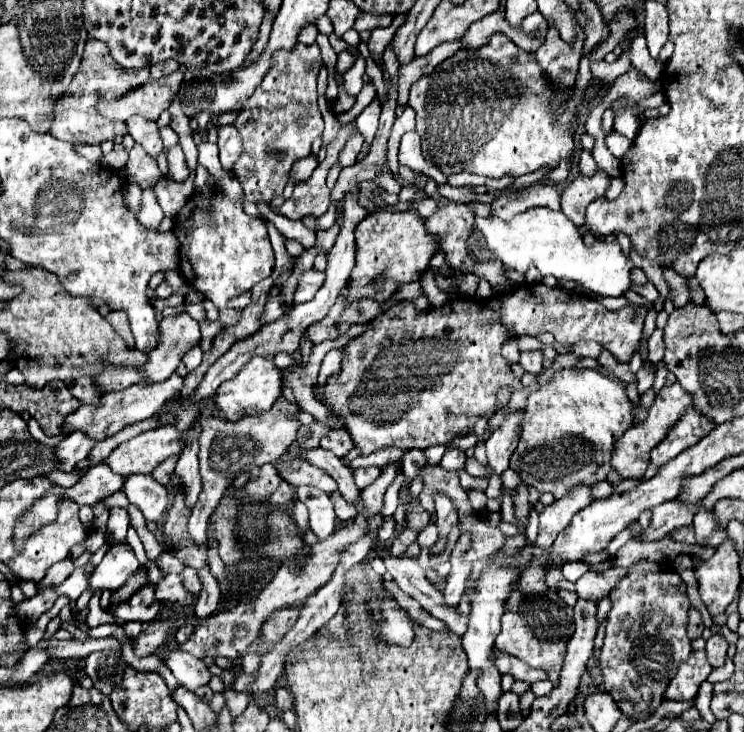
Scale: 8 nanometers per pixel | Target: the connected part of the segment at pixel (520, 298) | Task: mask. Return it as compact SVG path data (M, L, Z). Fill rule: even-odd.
M544 283L518 285L510 293L494 295L488 301L458 295L446 301L442 307L430 307L426 311L418 311L410 299L402 299L376 319L364 323L362 335L354 337L340 349L340 371L326 379L322 395L318 395L314 387L314 397L318 397L320 403L324 403L332 413L336 413L336 417L344 421L346 431L364 457L384 447L426 449L432 445L444 445L454 437L472 435L480 417L490 419L498 407L496 395L500 389L508 387L512 391L520 391L524 387L512 369L508 369L510 365L502 357L502 345L506 341L514 339L516 335L538 337L542 333L552 333L558 343L578 343L582 339L592 339L608 349L616 359L630 361L632 353L638 349L646 313L646 307L634 303L628 303L618 311L608 311L592 297L566 291L562 287L546 287Z

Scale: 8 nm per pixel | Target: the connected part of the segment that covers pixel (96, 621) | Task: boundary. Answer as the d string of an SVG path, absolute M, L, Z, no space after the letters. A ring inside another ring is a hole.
M96 591L88 603L88 614L85 618L85 623L89 627L97 627L101 624L105 623L114 623L116 622L118 625L123 625L126 622L122 620L116 619L114 620L114 617L112 615L109 615L106 613L100 605L100 596L102 591Z

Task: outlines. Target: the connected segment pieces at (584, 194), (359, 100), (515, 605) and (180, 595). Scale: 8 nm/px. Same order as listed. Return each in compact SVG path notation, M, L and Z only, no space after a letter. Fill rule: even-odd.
M596 171L594 175L578 175L562 193L562 211L564 215L574 221L574 225L584 225L584 213L588 203L596 197L604 197L610 185L610 175L606 171Z
M366 82L359 94L356 96L356 102L352 109L346 113L338 115L338 121L341 124L346 124L349 121L355 120L357 116L373 101L376 96L377 91L375 86L369 82Z
M548 589L538 595L524 595L512 591L504 605L502 615L502 631L496 639L496 647L512 657L518 657L526 665L534 669L542 669L548 673L548 679L558 685L560 669L566 655L566 641L574 633L572 607L568 607L556 589Z
M162 575L154 585L156 599L164 603L178 603L178 605L188 605L192 601L192 595L182 587L178 575Z

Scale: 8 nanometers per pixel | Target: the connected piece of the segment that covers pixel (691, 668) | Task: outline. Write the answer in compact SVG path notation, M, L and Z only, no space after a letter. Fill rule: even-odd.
M704 649L690 653L688 661L678 665L678 673L670 681L664 697L676 699L676 701L692 701L696 697L700 683L706 681L710 671L712 671L712 665L708 663Z

